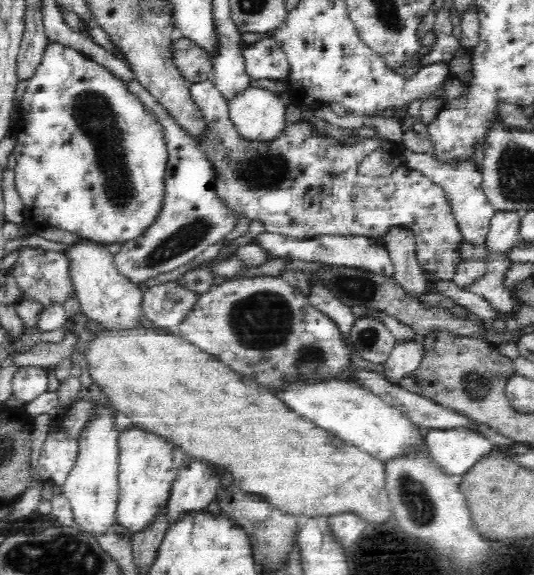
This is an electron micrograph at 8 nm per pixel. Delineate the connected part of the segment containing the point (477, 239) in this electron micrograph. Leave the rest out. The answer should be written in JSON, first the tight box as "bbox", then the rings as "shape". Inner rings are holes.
{"bbox":[400,148,496,247],"shape":[[[402,148],[400,154],[409,168],[421,172],[433,184],[443,189],[451,217],[459,228],[463,243],[473,247],[485,245],[489,226],[496,211],[487,201],[482,189],[482,173],[477,168],[475,160],[461,163],[442,163],[432,159],[427,153],[416,153],[407,148]]]}

